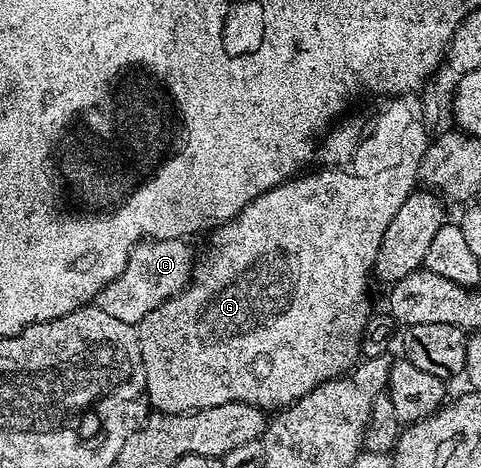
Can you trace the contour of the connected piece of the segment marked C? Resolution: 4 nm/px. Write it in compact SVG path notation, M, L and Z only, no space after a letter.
M185 239L180 240L144 240L136 245L126 259L124 270L112 282L108 282L98 291L96 307L104 310L111 318L120 318L120 322L128 322L135 326L142 323L143 318L153 308L158 308L166 300L181 292L192 279L192 273L196 263L195 253L190 253L190 248Z

